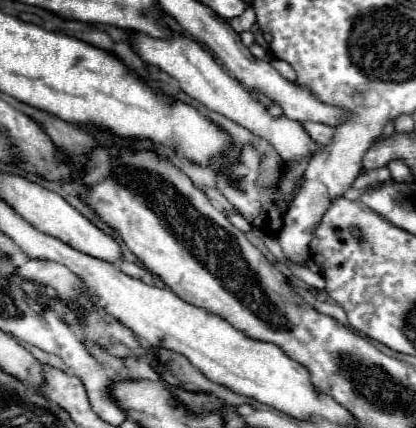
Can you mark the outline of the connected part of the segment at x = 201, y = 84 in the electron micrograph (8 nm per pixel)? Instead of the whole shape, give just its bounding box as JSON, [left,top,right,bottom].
[132,30,318,162]

